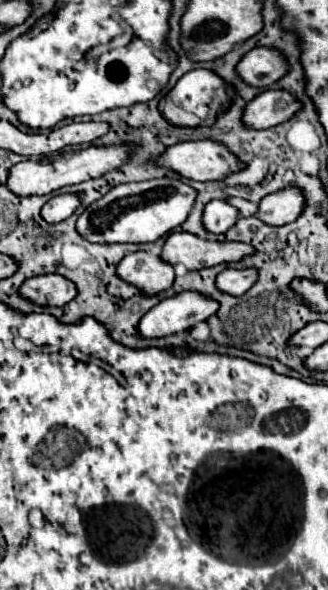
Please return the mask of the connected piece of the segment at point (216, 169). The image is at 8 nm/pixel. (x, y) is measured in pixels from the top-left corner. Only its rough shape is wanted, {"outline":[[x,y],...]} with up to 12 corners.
{"outline":[[181,142],[157,160],[191,180],[243,170],[223,142]]}

